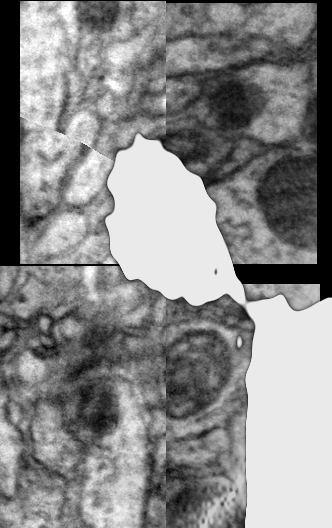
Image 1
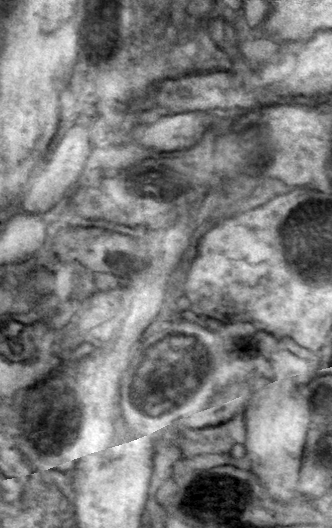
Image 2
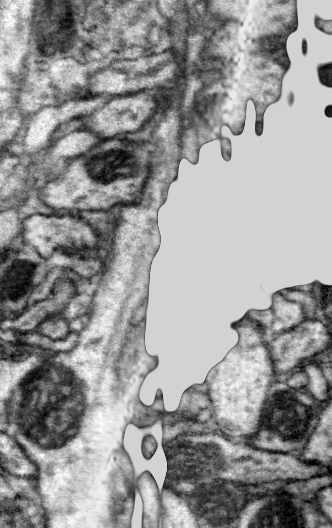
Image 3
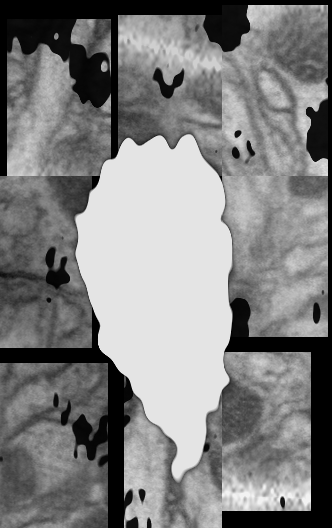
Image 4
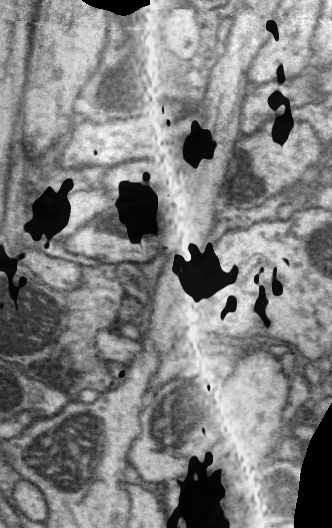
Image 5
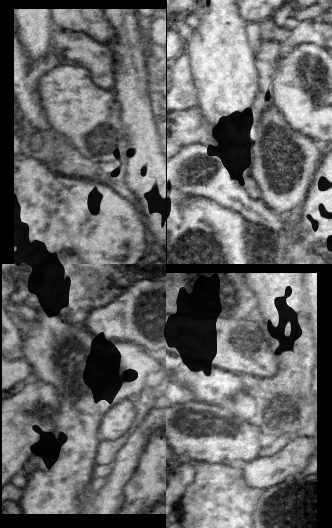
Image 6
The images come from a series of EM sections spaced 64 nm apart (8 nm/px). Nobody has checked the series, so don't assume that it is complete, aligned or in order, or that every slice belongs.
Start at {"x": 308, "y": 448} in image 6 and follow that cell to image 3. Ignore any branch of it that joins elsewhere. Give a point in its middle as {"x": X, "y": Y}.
{"x": 44, "y": 234}

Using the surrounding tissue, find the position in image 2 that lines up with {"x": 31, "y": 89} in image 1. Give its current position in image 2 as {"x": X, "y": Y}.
{"x": 25, "y": 110}

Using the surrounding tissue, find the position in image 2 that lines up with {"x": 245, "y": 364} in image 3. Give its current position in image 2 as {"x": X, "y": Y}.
{"x": 287, "y": 405}

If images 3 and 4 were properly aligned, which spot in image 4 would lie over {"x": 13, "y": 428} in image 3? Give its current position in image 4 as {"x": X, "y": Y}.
{"x": 273, "y": 63}

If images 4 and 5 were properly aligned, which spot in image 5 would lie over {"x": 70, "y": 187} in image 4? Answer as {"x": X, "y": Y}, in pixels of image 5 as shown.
{"x": 314, "y": 257}

